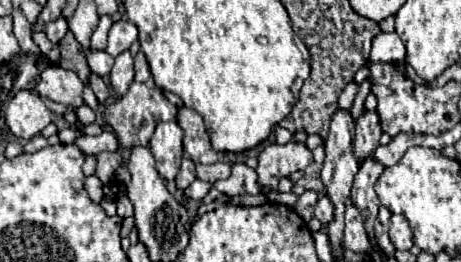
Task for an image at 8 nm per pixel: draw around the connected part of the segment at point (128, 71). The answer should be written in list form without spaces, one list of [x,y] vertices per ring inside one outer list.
[[[126,50],[116,56],[114,68],[110,72],[110,84],[118,94],[124,94],[128,86],[132,84],[132,80],[134,80],[134,62],[132,62],[130,52]]]

